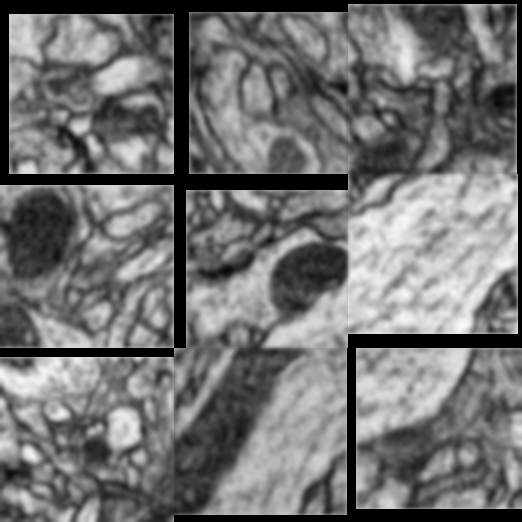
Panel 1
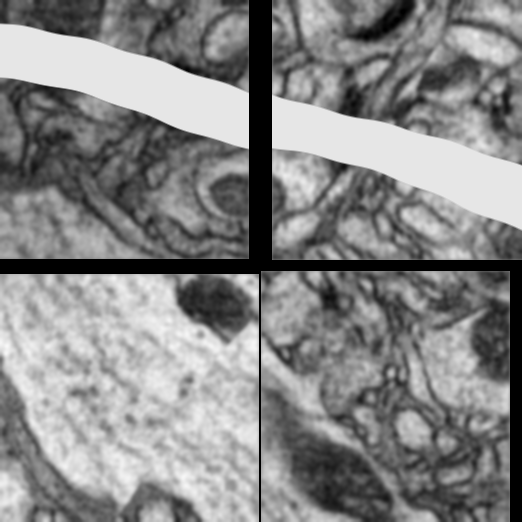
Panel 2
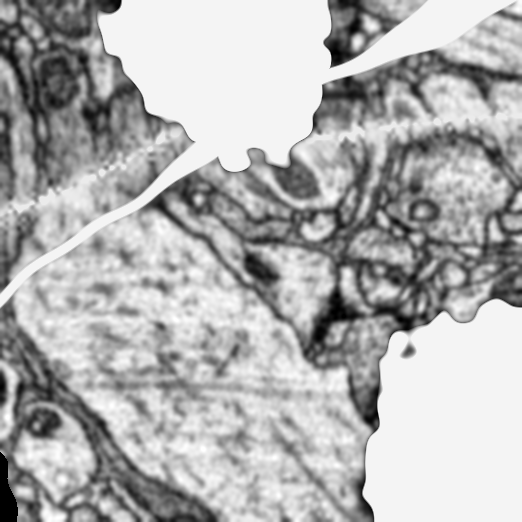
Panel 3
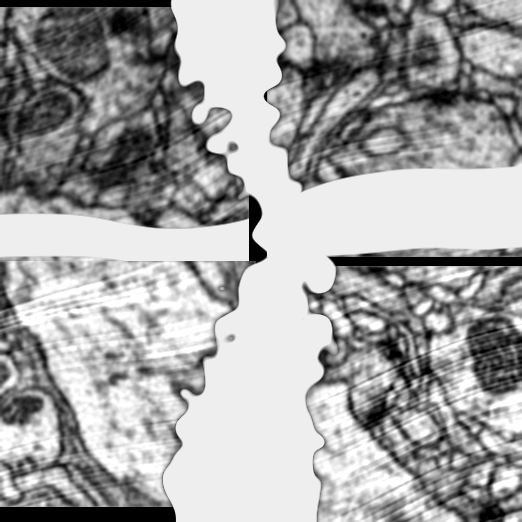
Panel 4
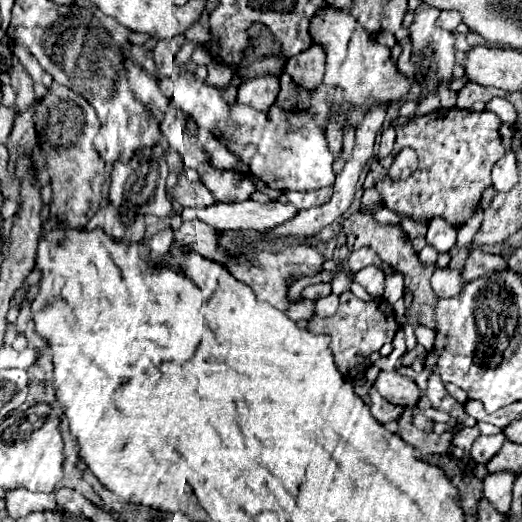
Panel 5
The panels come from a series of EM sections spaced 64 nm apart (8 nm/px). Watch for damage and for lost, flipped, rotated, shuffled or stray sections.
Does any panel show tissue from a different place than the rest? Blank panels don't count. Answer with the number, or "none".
none

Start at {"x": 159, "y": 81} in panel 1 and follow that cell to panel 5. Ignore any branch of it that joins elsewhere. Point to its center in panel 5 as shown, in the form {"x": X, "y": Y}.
{"x": 510, "y": 70}

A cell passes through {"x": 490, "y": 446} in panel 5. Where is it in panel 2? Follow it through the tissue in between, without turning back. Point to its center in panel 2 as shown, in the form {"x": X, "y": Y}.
{"x": 486, "y": 462}

